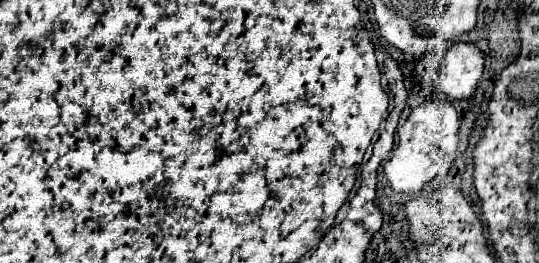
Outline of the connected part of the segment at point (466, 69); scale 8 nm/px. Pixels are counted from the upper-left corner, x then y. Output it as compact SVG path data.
M453 43L435 77L435 89L449 101L469 101L483 75L483 55L473 43Z

